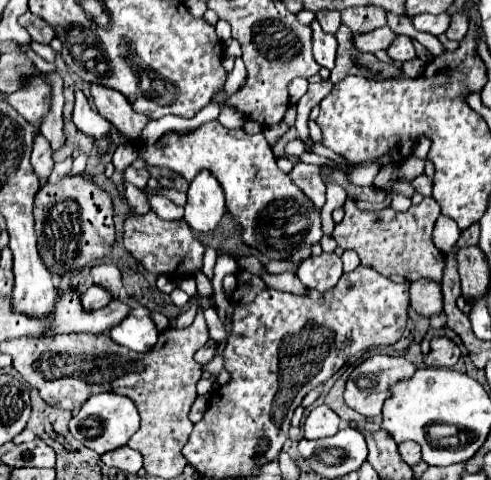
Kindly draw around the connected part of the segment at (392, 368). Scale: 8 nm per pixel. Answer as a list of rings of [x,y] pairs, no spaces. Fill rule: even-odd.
[[[371,355],[369,359],[361,361],[349,373],[349,379],[347,379],[347,385],[345,385],[345,403],[353,411],[357,411],[357,413],[361,413],[361,415],[365,415],[369,419],[375,419],[375,417],[381,415],[381,405],[385,401],[385,393],[387,393],[389,385],[393,381],[409,377],[409,373],[413,373],[413,369],[415,369],[415,365],[409,363],[403,357],[395,357],[395,355]]]

